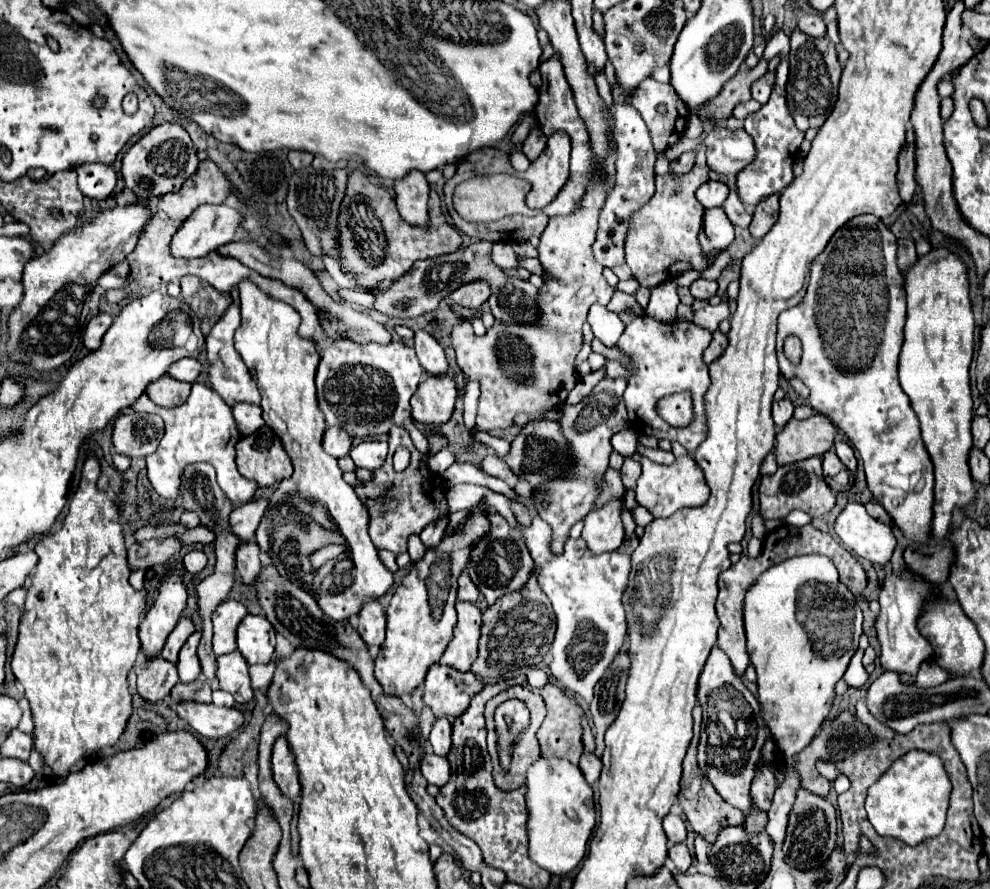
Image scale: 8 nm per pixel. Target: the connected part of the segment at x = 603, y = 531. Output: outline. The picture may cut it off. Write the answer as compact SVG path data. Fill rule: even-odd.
M626 490L620 498L612 498L602 508L592 508L584 518L584 532L582 538L588 542L592 552L612 552L624 540L624 526L622 526L622 508L624 508Z

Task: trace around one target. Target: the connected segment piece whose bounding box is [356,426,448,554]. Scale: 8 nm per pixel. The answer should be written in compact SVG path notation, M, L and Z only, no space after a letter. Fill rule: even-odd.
M398 426L390 430L388 442L390 442L390 452L388 452L386 464L382 468L374 470L374 480L356 488L356 492L370 508L370 538L376 544L376 548L386 548L394 554L400 554L406 550L406 540L410 534L420 534L430 522L448 514L448 504L444 498L444 492L446 492L444 480L438 474L432 474L428 470L426 462L428 462L430 454L420 456L420 452L416 452L416 448L412 444L408 432L404 432L404 428L398 428ZM398 446L406 446L410 450L410 464L404 472L396 472L392 468L392 450L396 450Z

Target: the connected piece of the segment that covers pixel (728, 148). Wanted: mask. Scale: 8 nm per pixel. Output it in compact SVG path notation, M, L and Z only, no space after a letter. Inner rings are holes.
M714 126L704 144L708 166L718 174L736 176L740 168L746 168L756 156L752 138L744 130L730 132L726 128Z

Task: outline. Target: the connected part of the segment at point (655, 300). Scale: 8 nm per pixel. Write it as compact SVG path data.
M670 280L670 282L660 284L660 288L652 290L646 314L656 318L658 322L674 322L678 304L680 304L680 300L676 294L676 282Z

